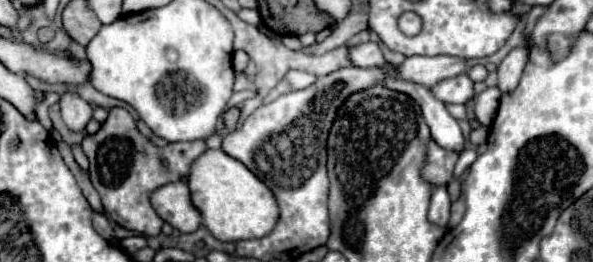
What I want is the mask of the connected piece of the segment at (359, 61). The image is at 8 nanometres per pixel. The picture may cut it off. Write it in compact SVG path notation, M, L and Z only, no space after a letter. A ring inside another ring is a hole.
M371 41L349 47L349 61L351 61L353 67L363 67L363 69L369 69L369 67L389 67L389 63L383 57L379 45L371 43Z

